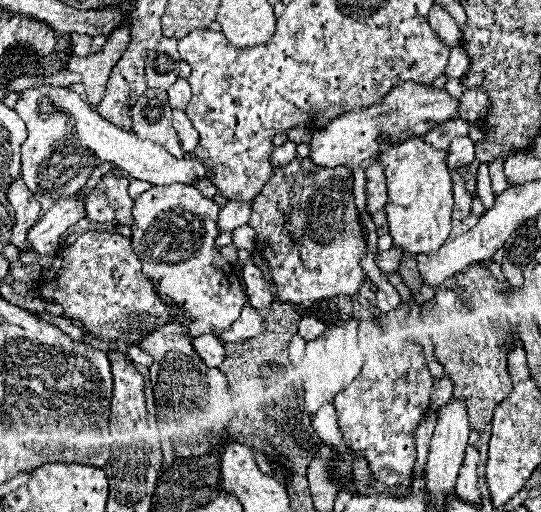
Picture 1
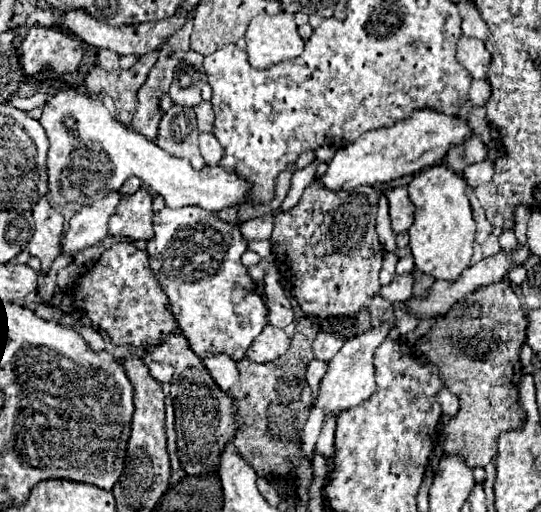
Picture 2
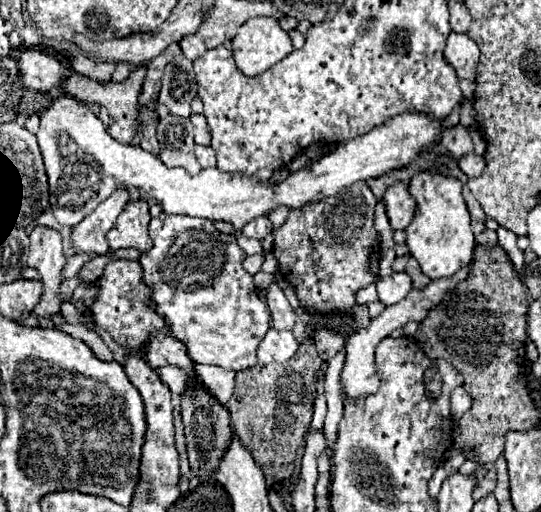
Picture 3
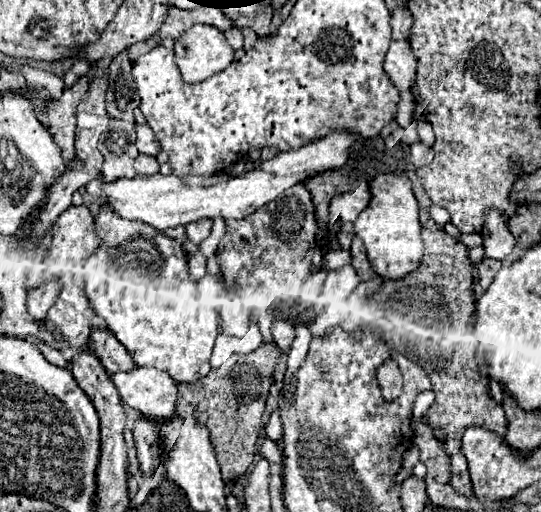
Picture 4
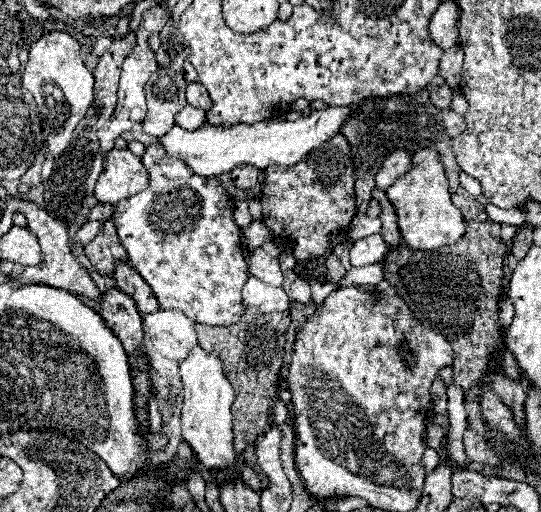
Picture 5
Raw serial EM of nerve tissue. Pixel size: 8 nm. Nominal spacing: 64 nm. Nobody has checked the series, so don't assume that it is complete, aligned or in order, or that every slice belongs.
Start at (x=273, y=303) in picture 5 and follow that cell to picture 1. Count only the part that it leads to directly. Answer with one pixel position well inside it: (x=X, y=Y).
(x=251, y=323)

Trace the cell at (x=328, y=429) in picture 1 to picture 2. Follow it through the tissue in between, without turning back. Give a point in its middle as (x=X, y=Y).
(x=325, y=446)

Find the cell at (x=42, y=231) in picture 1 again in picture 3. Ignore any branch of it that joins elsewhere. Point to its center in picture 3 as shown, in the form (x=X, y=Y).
(x=89, y=237)

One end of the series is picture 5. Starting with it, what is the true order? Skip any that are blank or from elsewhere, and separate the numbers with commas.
5, 4, 3, 2, 1

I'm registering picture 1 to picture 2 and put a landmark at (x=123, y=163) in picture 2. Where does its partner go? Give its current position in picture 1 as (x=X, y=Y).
(x=98, y=148)

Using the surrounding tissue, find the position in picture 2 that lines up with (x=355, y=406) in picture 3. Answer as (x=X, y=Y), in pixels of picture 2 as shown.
(x=348, y=406)

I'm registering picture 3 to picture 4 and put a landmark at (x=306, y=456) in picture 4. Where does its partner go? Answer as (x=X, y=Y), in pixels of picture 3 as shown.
(x=348, y=462)

